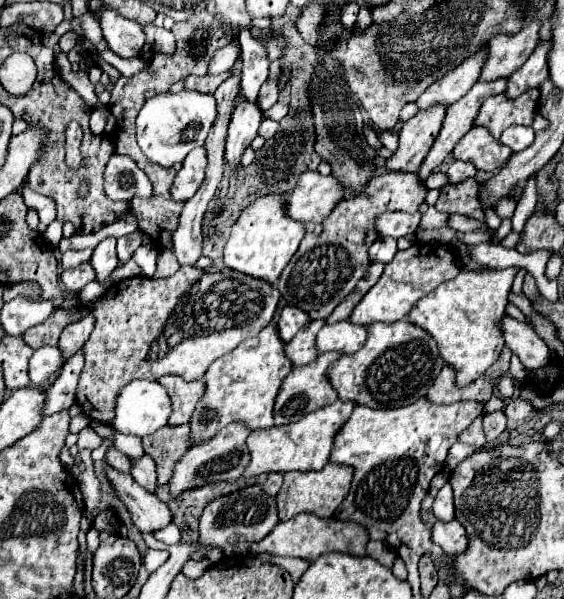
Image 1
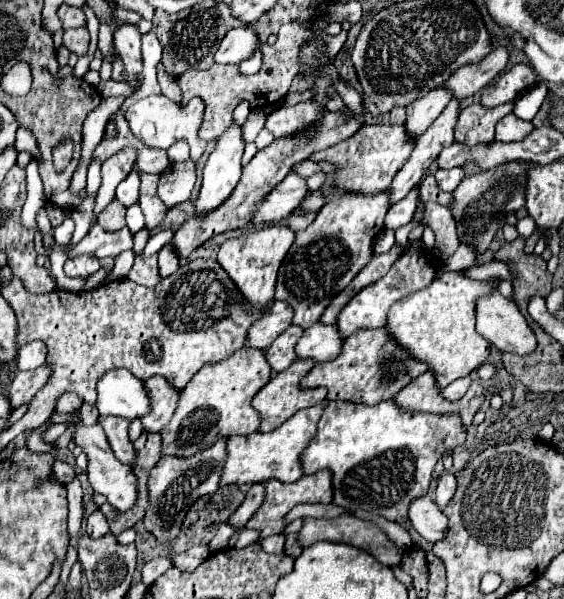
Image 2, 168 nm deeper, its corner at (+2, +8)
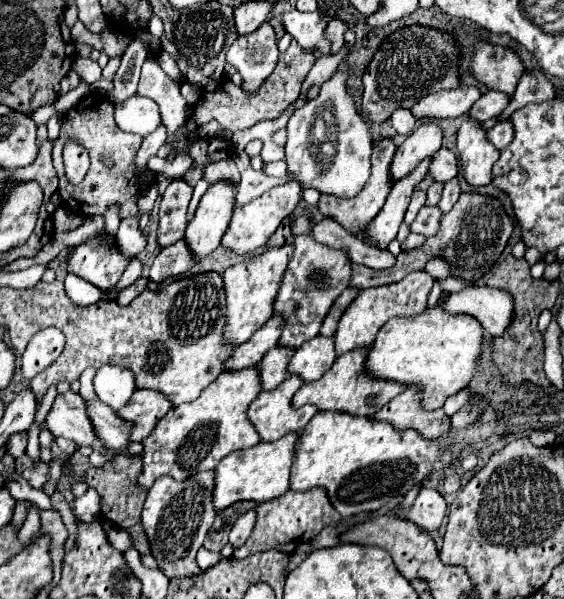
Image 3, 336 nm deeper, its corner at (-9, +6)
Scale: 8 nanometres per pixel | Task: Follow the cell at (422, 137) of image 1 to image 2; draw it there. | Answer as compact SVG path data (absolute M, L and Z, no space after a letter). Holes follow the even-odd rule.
M363 125L351 139L345 139L319 153L311 153L309 159L315 163L327 161L337 165L331 183L335 189L357 195L375 195L389 189L395 173L401 169L401 165L413 151L413 145L415 141L411 143L407 139L403 125L369 125L369 127Z

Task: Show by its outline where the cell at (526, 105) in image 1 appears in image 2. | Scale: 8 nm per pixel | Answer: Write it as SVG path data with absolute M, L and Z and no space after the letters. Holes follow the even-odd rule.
M481 103L463 107L455 125L455 141L467 147L493 143L495 123L511 111L513 111L513 103L505 103L493 109L485 109Z

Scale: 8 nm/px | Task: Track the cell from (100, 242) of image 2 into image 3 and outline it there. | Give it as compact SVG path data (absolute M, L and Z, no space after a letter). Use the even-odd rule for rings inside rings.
M116 207L114 209L108 209L104 213L104 219L106 219L106 233L110 237L116 237L116 231L118 231L118 225L120 225L120 217L118 217L118 211Z

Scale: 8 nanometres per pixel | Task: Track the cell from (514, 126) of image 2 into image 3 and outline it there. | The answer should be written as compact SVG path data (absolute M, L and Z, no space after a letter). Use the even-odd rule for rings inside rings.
M502 121L498 123L496 127L492 127L488 131L488 139L498 147L498 149L506 149L512 139L514 139L514 133L512 133L512 121Z

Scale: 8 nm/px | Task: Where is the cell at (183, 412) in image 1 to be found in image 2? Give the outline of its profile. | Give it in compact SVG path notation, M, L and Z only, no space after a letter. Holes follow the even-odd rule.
M151 377L145 381L145 389L149 391L149 399L151 399L151 411L149 415L145 415L145 419L141 419L143 423L143 431L155 433L159 429L163 429L169 419L175 413L177 407L177 397L179 391L175 391L163 377Z

